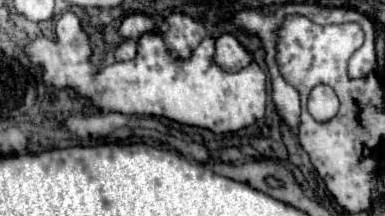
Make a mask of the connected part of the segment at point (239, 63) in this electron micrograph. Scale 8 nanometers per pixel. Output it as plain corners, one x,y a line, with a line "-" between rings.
231,33
227,37
217,37
215,41
215,65
223,71
241,71
253,63
253,53

